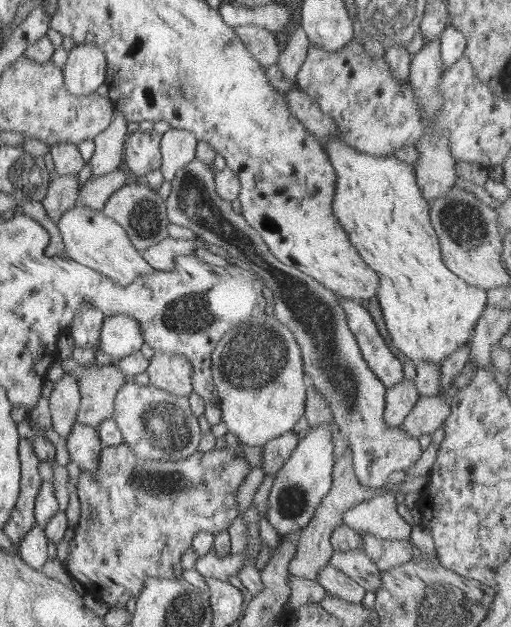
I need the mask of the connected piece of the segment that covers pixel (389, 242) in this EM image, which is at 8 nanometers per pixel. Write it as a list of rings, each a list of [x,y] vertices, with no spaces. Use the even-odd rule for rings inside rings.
[[[333,138],[323,148],[338,176],[331,205],[333,216],[348,234],[349,242],[358,250],[362,260],[380,278],[378,304],[394,346],[416,365],[420,362],[441,365],[458,347],[470,344],[478,317],[487,304],[487,291],[466,283],[444,266],[438,234],[430,223],[430,207],[416,182],[413,165],[392,155],[372,156],[359,152],[339,138]]]

